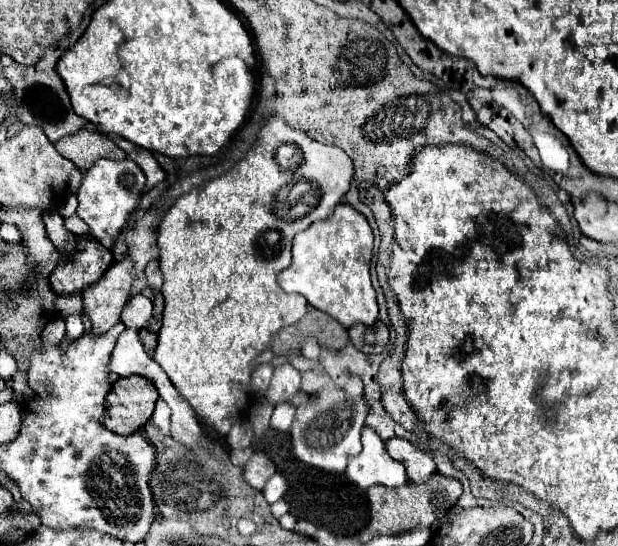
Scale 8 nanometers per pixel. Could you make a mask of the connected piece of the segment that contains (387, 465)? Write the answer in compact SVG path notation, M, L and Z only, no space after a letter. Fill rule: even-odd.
M362 429L362 453L352 457L346 467L346 477L366 491L372 485L384 485L384 487L402 487L408 483L404 465L394 461L386 449L384 441L370 429Z

